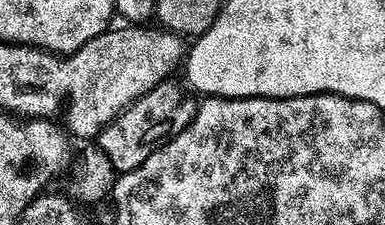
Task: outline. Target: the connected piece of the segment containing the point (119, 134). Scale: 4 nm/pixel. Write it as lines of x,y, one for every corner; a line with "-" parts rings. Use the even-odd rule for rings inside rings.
173,81
161,83
138,97
129,108
97,134
95,147
106,155
117,173
143,165
143,161
147,161
147,157
151,157
155,149
159,149
168,139
175,138
179,132
187,129
187,125
193,120
193,111
184,111
186,92
182,91

